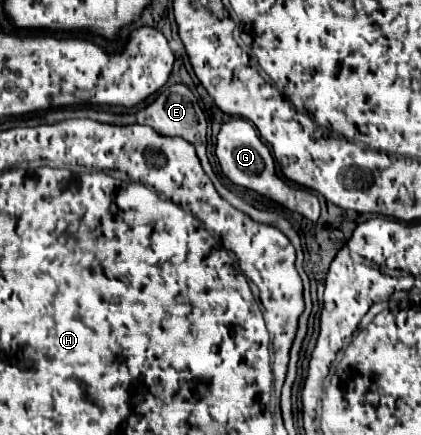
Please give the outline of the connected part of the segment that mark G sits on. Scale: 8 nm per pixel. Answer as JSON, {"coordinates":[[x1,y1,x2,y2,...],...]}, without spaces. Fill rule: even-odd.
{"coordinates":[[230,119,226,123,222,123,220,133,216,137,216,157,220,161,220,167,224,171,224,175,236,183,242,185,246,189,252,189,280,205,284,205,290,211,296,211,300,215,304,215,310,221,318,221,320,217,320,201,314,193,304,191,304,189,294,189,288,183,284,183,276,171,274,171,274,161,270,155,270,149,262,143,262,139,258,137,256,129,244,121,244,119]]}

